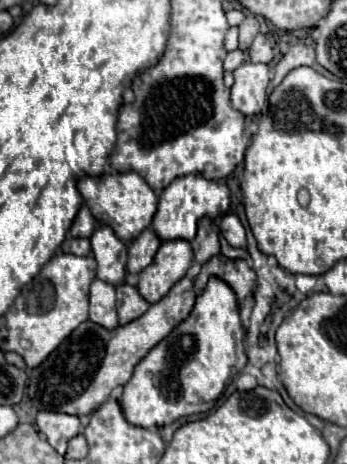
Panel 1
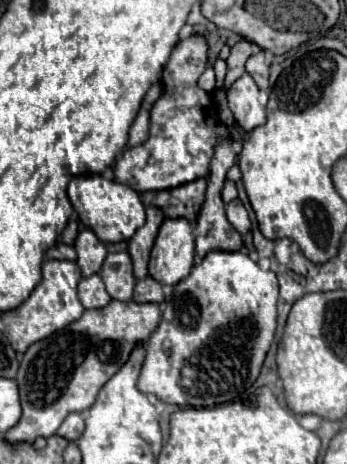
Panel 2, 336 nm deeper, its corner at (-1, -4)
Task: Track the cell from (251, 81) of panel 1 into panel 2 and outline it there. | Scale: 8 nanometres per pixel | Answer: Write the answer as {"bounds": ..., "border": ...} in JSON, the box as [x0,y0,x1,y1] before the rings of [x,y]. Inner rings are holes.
{"bounds":[228,74,266,132],"border":[[[242,74],[232,84],[228,90],[228,104],[236,122],[246,132],[252,132],[256,126],[262,126],[266,122],[264,106],[258,102],[258,86],[250,74]]]}

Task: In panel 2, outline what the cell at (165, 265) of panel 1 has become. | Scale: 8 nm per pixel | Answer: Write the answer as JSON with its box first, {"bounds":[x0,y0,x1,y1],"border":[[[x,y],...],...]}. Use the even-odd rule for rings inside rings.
{"bounds":[150,218,194,286],"border":[[[166,218],[156,236],[150,256],[150,276],[160,284],[174,286],[188,276],[194,264],[194,234],[184,218]]]}

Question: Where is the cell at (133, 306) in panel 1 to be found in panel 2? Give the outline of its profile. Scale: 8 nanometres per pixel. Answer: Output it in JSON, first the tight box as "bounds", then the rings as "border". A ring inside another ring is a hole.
{"bounds":[134,276,164,304],"border":[[[146,276],[134,288],[134,302],[156,302],[156,304],[162,304],[164,302],[162,284],[156,282],[152,276]]]}

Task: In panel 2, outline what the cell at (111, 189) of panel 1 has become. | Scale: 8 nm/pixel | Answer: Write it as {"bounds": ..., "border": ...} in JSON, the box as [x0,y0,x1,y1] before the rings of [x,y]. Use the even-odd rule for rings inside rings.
{"bounds":[68,174,146,242],"border":[[[88,174],[88,176],[74,176],[72,182],[68,184],[68,198],[78,212],[80,222],[90,228],[100,242],[122,242],[130,240],[132,234],[146,222],[146,212],[140,202],[140,196],[136,190],[128,188],[126,184],[106,180],[98,174]]]}

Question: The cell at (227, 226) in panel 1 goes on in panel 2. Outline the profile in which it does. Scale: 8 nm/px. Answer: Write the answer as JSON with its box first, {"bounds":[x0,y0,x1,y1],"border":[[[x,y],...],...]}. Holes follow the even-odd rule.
{"bounds":[226,198,250,234],"border":[[[238,198],[226,204],[226,216],[228,216],[230,224],[232,224],[240,234],[246,234],[246,232],[250,230],[250,218],[248,218],[248,212],[246,212],[244,204],[242,204]]]}

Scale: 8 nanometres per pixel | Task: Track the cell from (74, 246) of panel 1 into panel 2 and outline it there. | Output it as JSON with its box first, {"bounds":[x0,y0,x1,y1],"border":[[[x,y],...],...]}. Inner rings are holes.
{"bounds":[46,242,76,260],"border":[[[58,242],[58,244],[54,244],[54,246],[46,252],[46,256],[52,258],[52,260],[76,260],[76,250],[74,250],[72,246],[68,246],[68,244]]]}

